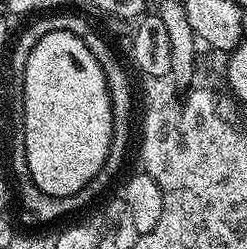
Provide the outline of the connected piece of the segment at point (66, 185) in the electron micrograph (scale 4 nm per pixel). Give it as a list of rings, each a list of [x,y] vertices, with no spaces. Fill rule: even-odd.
[[[70,32],[43,34],[31,50],[23,73],[25,85],[21,88],[21,100],[25,103],[25,161],[31,170],[31,178],[43,194],[73,196],[82,192],[99,174],[113,140],[113,111],[109,101],[109,84],[103,70],[87,50],[87,46]]]

